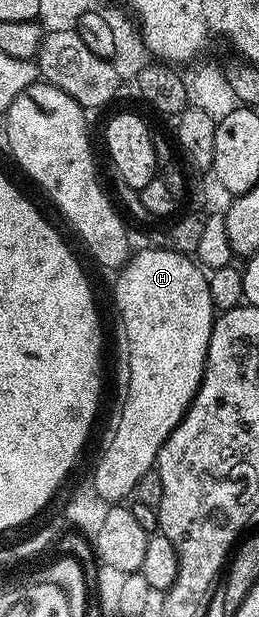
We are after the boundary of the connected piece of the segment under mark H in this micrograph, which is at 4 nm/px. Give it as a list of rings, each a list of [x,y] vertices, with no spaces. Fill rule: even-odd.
[[[149,246],[150,248],[142,248],[133,253],[130,259],[122,265],[117,273],[118,281],[114,284],[114,304],[118,307],[118,316],[122,319],[122,332],[126,335],[126,368],[130,371],[130,377],[126,380],[126,397],[122,400],[122,413],[118,416],[118,425],[114,428],[114,437],[110,440],[110,445],[102,452],[102,457],[98,460],[98,465],[94,468],[92,481],[101,498],[109,502],[122,502],[125,496],[129,497],[134,491],[136,482],[140,482],[140,478],[144,478],[144,474],[148,474],[157,465],[158,455],[164,446],[164,442],[168,438],[168,434],[172,434],[172,430],[176,430],[176,426],[184,418],[184,414],[190,408],[190,403],[194,401],[194,396],[198,392],[198,387],[202,381],[204,374],[204,366],[208,358],[208,342],[212,338],[212,330],[216,319],[216,309],[212,302],[212,294],[210,293],[210,281],[207,273],[201,272],[196,265],[193,264],[191,257],[185,252],[173,252],[172,250],[164,250],[157,246]]]

